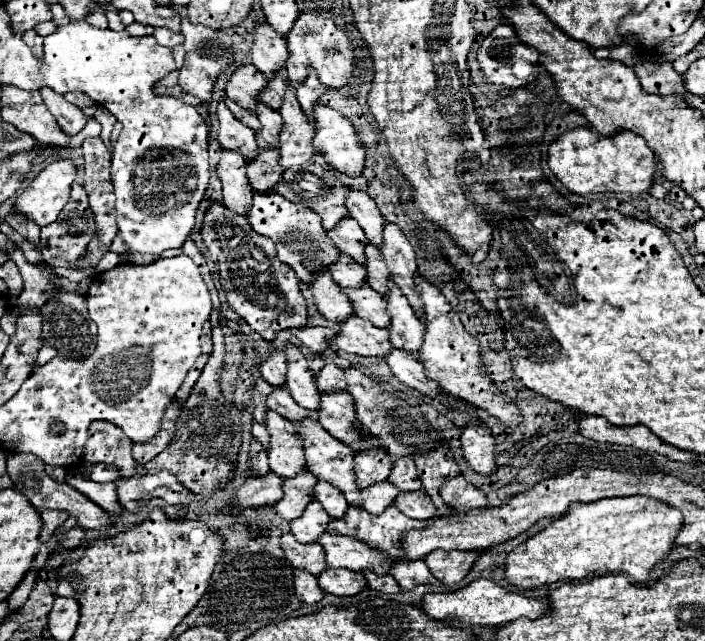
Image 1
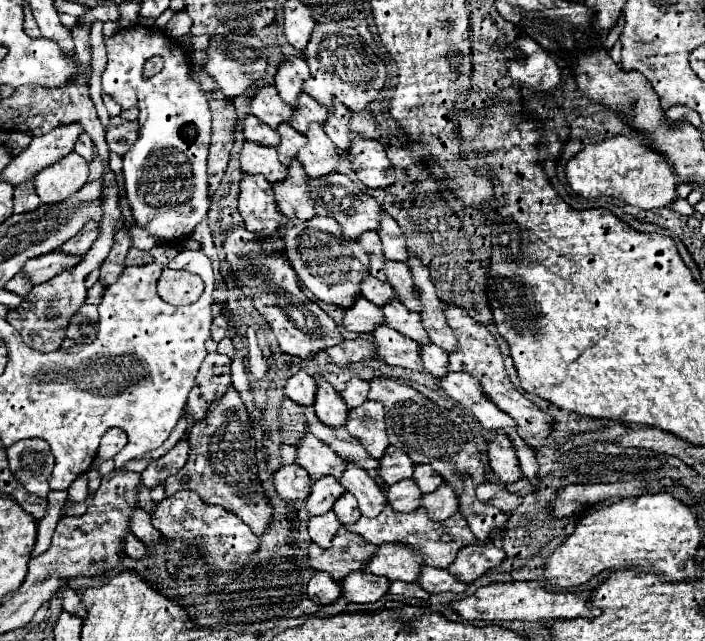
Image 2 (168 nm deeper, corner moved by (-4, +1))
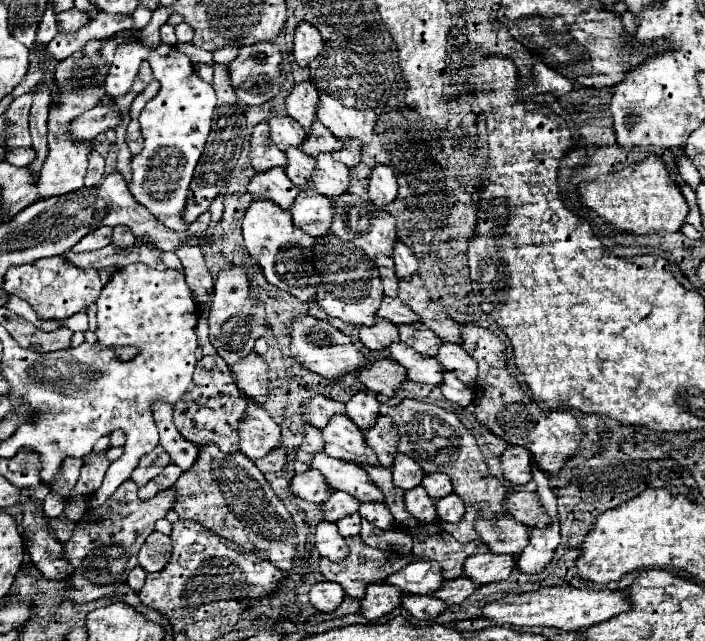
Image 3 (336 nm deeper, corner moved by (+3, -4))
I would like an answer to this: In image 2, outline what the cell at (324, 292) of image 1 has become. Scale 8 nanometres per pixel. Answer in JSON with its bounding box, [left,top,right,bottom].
[342,296,382,334]

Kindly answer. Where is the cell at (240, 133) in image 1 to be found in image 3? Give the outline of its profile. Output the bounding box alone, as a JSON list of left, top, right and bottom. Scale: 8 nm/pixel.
[249,169,301,211]

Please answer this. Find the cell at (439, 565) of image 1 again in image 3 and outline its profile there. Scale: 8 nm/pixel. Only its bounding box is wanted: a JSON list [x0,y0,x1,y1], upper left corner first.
[465,553,515,583]

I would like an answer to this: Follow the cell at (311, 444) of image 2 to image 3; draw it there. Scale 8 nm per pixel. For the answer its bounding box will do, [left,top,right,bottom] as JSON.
[311,453,385,503]

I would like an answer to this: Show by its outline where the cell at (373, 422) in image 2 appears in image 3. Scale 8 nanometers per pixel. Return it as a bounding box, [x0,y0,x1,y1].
[363,415,399,467]

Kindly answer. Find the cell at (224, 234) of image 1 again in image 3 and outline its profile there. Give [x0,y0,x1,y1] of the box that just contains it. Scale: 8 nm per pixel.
[291,315,369,381]

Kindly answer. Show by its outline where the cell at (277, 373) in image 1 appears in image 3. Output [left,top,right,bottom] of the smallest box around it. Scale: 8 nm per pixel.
[305,397,343,429]

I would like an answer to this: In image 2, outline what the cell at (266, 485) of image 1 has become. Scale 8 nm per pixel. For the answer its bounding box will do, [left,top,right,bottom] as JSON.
[272,464,312,500]

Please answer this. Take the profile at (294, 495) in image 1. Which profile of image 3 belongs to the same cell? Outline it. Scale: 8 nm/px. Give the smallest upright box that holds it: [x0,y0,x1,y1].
[323,491,361,521]

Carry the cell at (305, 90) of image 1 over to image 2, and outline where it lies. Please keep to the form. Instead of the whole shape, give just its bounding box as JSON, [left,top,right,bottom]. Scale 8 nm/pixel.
[324,106,350,150]

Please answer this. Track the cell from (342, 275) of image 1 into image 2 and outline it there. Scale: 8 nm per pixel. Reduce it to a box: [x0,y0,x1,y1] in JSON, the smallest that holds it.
[360,276,394,306]

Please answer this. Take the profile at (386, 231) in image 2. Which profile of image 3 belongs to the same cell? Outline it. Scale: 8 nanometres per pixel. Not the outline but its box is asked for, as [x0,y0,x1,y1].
[393,241,419,281]

